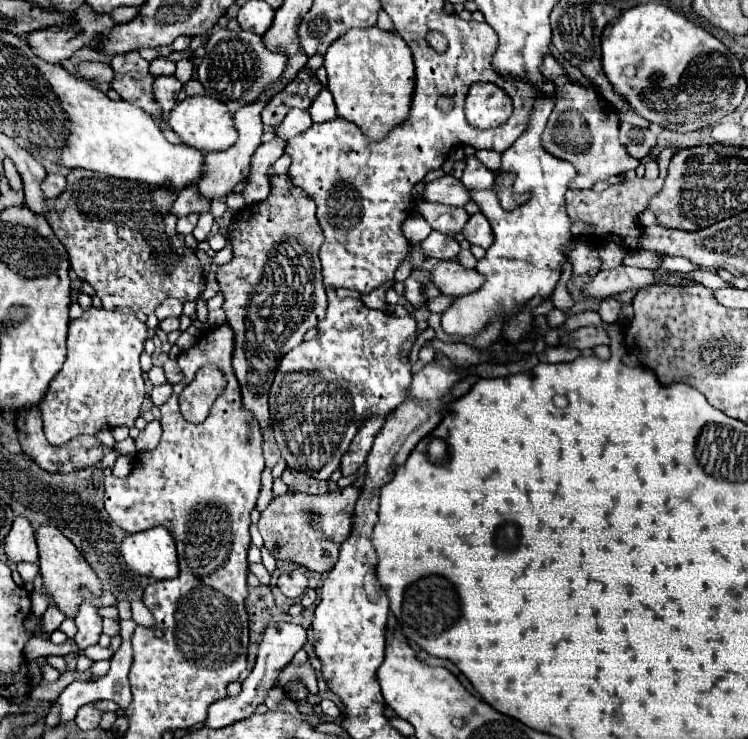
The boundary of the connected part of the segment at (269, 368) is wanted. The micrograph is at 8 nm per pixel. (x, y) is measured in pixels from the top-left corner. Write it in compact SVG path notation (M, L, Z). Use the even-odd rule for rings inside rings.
M271 174L271 194L267 200L245 206L235 214L231 222L231 244L233 260L217 268L217 280L221 292L225 294L223 310L227 314L227 324L235 330L235 354L233 368L241 384L243 406L259 420L261 430L269 426L269 404L267 394L281 358L303 342L303 334L315 328L321 318L325 318L327 298L321 280L319 246L323 244L323 230L315 218L315 200L301 188L297 188L289 174Z

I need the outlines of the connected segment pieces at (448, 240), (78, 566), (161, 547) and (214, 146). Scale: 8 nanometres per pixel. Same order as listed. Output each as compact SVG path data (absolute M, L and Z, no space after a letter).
M435 230L419 244L419 248L427 258L437 258L437 260L451 260L461 250L459 242L453 236L447 236Z
M41 526L37 532L37 544L39 544L39 566L41 566L41 576L43 576L43 584L47 588L47 594L51 596L51 600L67 614L67 618L75 618L77 610L81 606L81 588L87 588L95 602L93 606L101 606L101 596L103 596L103 588L101 588L101 580L97 578L95 570L87 564L87 560L81 556L81 552L73 546L71 540L67 540L57 528L53 526Z
M163 526L127 534L121 544L121 554L137 574L151 580L171 580L179 576L175 540Z
M187 96L185 100L177 102L169 114L169 126L187 146L193 146L203 152L225 150L237 140L237 128L233 124L233 114L223 102L211 96Z

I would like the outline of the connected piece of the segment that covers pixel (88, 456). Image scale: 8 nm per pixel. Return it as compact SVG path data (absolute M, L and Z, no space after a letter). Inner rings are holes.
M37 406L31 408L23 408L17 412L17 420L15 420L15 428L17 428L17 438L21 444L21 450L33 458L33 462L51 472L51 474L59 474L59 472L75 472L75 470L83 470L89 468L93 464L97 464L103 458L103 444L95 438L95 436L77 436L71 442L63 444L63 446L51 446L43 434L43 420L41 420L41 412Z

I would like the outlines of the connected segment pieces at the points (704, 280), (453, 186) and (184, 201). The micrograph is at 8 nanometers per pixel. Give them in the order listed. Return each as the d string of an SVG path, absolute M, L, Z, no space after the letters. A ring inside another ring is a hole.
M699 268L699 270L691 272L689 276L691 276L695 282L699 282L699 284L703 284L703 286L709 286L711 290L717 290L717 288L730 286L730 284L721 280L715 272L709 272L709 270L703 270L703 268Z
M449 174L427 184L423 196L425 200L447 204L447 206L465 206L471 200L469 190L455 176L449 176Z
M189 184L183 190L179 190L179 198L175 200L175 206L173 206L175 216L183 218L187 214L207 212L207 210L209 210L209 200L205 200L205 196L201 196L201 192L197 190L195 184Z

